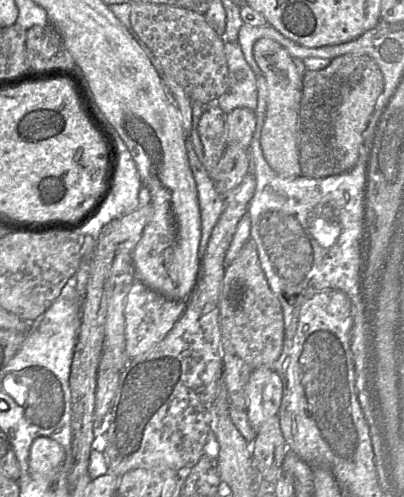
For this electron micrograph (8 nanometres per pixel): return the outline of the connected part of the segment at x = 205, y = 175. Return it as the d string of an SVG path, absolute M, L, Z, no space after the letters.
M190 135L186 137L185 146L199 201L201 218L199 257L201 260L208 246L212 231L223 213L225 201L224 197L216 191L209 173L197 156Z

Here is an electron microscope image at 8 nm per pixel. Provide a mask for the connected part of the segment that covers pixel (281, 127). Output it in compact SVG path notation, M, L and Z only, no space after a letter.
M268 38L256 41L253 55L268 86L268 105L260 143L269 166L283 177L301 175L299 163L299 113L302 99L303 75L298 72L292 56L279 43Z

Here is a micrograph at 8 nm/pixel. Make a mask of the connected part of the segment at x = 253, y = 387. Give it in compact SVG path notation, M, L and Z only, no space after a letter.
M260 367L251 373L245 387L245 410L255 431L278 414L282 395L283 383L274 369Z

